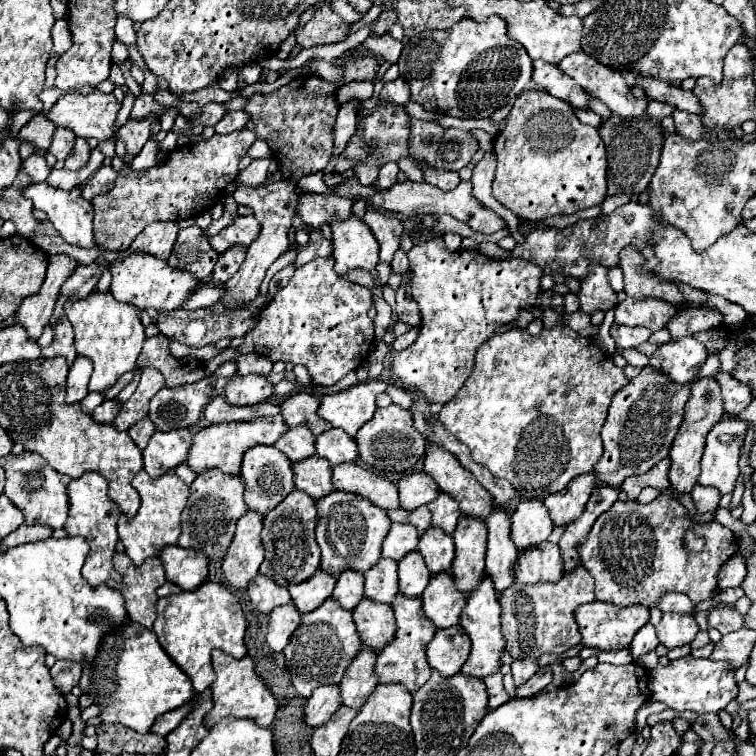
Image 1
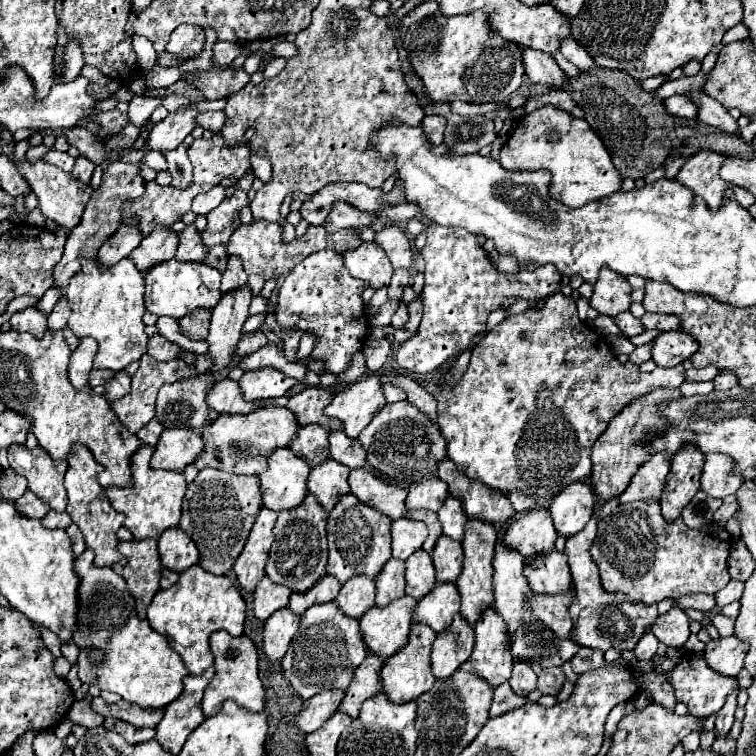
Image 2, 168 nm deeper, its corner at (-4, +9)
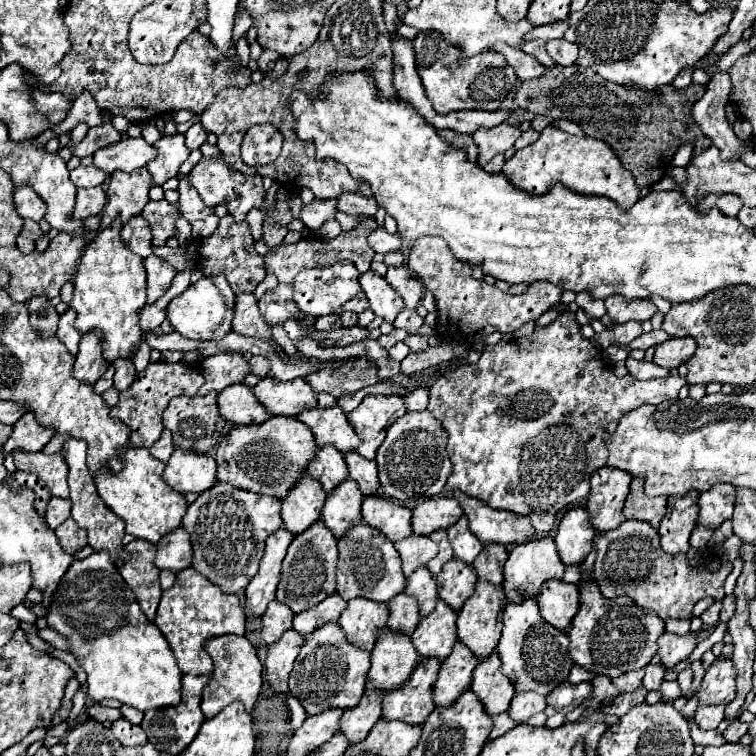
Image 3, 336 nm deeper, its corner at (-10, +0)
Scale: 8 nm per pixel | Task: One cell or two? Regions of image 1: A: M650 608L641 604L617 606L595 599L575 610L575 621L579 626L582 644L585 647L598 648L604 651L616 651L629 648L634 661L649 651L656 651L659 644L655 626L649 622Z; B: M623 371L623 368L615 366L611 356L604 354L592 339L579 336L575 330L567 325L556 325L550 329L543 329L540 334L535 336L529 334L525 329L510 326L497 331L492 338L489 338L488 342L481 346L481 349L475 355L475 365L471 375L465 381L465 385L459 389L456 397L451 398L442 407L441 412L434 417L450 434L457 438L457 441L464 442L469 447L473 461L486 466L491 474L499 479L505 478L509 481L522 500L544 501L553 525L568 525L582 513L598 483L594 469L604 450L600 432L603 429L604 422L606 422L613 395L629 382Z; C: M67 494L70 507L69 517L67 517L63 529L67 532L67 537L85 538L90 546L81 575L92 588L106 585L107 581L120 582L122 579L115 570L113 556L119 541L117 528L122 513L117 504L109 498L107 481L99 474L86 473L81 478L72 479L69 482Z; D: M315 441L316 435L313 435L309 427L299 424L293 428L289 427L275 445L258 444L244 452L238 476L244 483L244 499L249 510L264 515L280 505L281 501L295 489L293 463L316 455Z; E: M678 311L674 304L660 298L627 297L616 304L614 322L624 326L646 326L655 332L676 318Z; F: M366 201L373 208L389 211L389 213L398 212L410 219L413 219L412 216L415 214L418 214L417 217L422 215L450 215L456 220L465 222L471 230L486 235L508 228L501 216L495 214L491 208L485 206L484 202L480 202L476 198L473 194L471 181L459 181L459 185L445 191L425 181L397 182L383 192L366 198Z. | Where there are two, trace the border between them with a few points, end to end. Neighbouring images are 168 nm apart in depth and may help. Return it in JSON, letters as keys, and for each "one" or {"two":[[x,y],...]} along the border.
{"A":{"two":[[648,622],[633,635],[629,647]]},"B":{"two":[[593,472],[586,471],[575,476],[562,489],[551,493],[543,500]]},"C":"one","D":{"two":[[273,447],[279,449],[292,463]]},"E":"one","F":"one"}

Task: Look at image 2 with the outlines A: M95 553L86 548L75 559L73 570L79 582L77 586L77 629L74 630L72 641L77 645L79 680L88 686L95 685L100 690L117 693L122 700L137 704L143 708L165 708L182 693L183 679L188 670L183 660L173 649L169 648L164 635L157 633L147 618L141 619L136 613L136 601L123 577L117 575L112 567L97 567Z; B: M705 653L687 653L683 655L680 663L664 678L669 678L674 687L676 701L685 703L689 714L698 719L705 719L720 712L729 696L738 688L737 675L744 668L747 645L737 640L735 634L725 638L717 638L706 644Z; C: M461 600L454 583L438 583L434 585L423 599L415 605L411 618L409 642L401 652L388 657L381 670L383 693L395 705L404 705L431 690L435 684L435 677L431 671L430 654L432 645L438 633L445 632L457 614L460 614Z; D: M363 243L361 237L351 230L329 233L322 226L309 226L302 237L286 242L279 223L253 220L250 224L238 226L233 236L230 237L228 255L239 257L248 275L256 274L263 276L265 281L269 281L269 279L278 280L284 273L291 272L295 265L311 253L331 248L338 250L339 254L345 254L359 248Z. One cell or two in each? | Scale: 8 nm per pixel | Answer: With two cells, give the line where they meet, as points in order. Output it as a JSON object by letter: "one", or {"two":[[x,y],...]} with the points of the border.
{"A":"one","B":{"two":[[702,654],[704,662],[714,671],[735,678]]},"C":{"two":[[412,624],[414,622],[427,624],[437,633]]},"D":"one"}

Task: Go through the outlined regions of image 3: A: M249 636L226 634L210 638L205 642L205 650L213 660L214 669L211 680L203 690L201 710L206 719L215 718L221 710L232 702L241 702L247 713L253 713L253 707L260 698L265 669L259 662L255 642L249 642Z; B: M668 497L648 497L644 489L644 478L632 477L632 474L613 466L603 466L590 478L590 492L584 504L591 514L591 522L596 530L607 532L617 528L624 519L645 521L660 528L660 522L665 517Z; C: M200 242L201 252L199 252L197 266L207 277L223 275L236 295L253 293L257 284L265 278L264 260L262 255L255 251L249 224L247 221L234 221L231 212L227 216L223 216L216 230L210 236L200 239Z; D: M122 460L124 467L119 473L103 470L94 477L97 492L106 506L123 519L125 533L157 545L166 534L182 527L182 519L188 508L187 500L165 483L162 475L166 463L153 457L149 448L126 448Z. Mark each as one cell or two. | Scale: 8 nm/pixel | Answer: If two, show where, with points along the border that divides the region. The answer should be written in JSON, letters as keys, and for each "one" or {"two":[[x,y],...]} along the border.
{"A":"one","B":{"two":[[633,477],[629,485],[628,494],[623,502],[622,512],[624,518]]},"C":"one","D":"one"}

